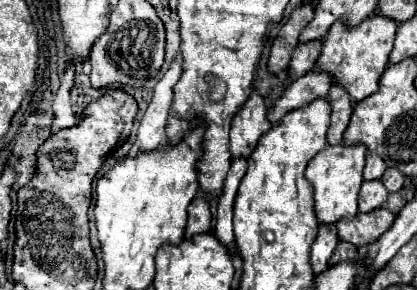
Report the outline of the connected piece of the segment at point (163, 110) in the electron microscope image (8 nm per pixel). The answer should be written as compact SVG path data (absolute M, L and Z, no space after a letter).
M174 58L168 72L162 76L162 80L154 88L152 102L148 104L148 110L144 118L140 120L140 128L136 134L136 146L142 152L154 150L166 142L166 120L170 114L170 106L174 100L172 88L182 76L182 60Z

